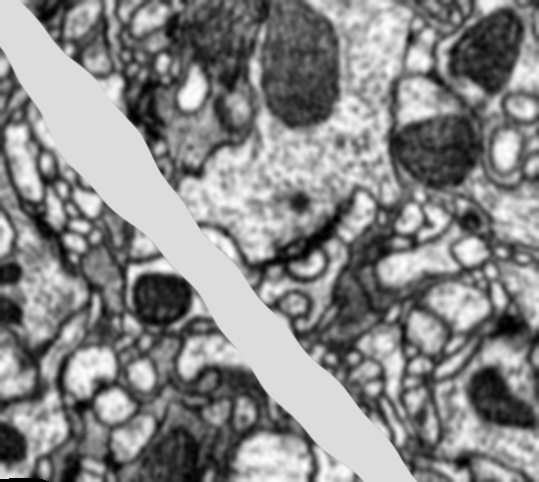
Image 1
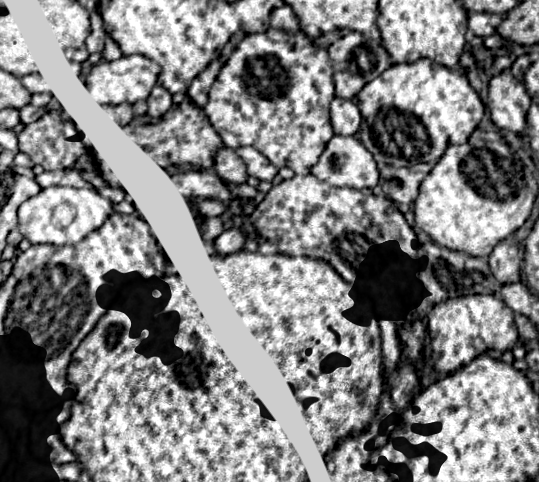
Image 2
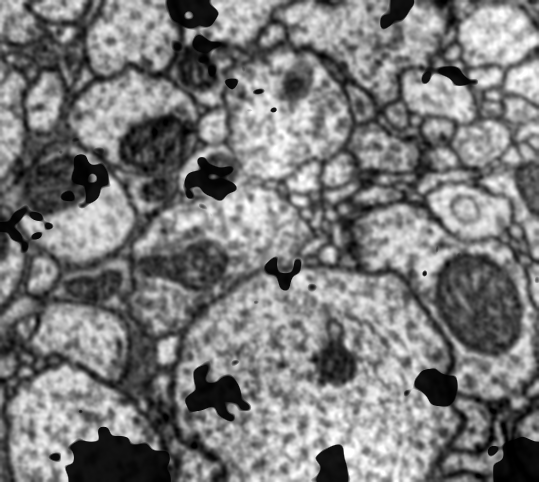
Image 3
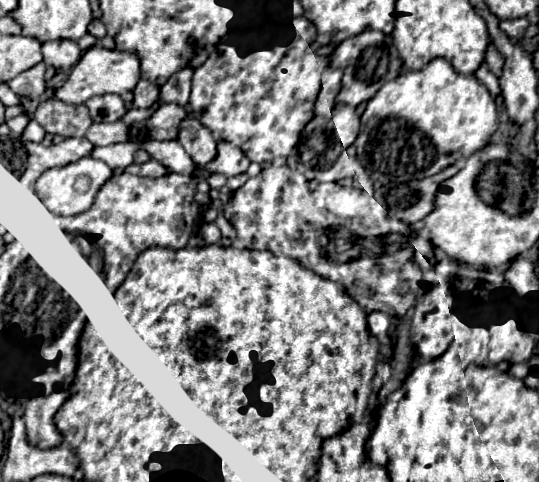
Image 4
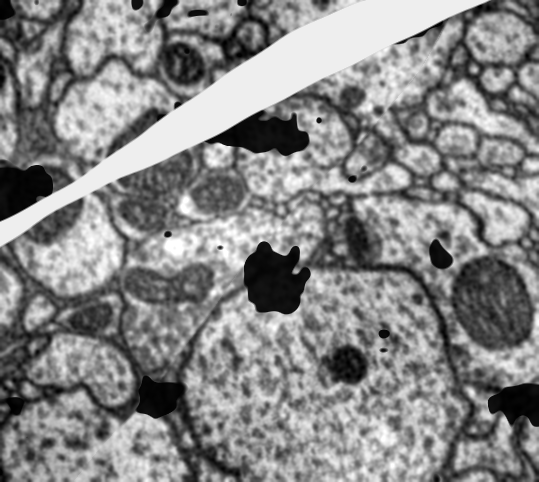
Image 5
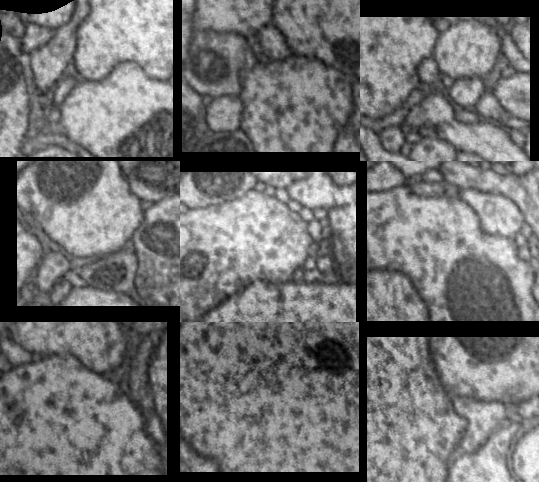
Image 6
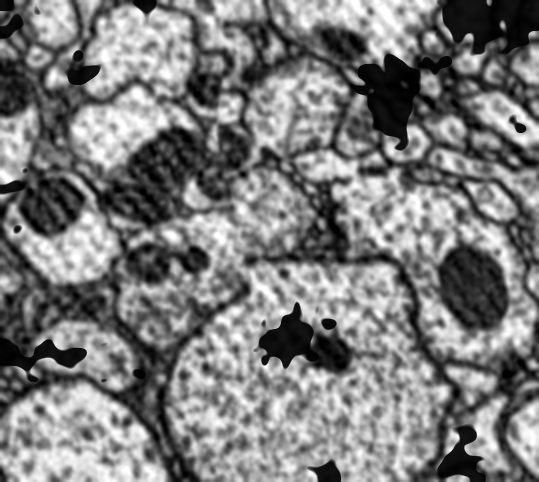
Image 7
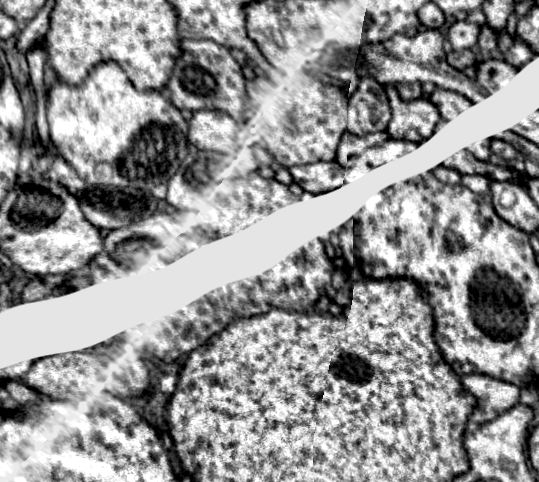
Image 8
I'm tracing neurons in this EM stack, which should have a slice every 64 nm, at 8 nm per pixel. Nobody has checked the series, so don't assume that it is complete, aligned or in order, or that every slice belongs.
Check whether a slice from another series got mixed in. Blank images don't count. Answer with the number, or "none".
1

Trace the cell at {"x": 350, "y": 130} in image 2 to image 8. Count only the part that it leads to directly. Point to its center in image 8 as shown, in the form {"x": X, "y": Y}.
{"x": 210, "y": 130}

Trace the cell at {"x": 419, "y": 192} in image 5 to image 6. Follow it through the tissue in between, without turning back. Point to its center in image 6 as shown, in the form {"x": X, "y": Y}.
{"x": 424, "y": 189}

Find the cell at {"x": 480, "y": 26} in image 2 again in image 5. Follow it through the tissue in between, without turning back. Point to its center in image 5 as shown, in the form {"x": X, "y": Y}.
{"x": 30, "y": 29}

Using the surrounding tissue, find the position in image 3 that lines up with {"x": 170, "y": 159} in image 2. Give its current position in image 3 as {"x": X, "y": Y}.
{"x": 388, "y": 171}

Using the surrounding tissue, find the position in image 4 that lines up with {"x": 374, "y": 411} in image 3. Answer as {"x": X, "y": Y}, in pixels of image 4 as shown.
{"x": 145, "y": 407}

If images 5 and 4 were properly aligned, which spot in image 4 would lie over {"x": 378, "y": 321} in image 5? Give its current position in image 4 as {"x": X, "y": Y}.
{"x": 177, "y": 302}

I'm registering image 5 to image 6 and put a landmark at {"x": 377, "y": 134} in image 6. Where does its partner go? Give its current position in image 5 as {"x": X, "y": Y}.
{"x": 403, "y": 122}

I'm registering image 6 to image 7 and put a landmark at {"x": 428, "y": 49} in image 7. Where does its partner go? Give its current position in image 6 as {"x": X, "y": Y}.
{"x": 419, "y": 79}

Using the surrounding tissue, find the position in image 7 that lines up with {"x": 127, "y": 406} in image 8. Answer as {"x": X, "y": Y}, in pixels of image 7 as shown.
{"x": 121, "y": 402}

